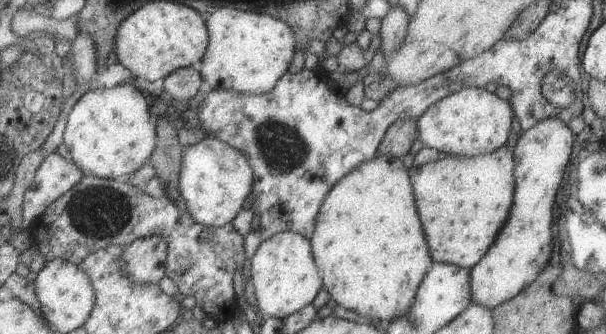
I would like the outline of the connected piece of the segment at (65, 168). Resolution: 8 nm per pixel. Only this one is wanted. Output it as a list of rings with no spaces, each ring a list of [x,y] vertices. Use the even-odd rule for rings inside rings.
[[[54,152],[41,159],[35,171],[33,181],[25,189],[21,203],[21,229],[32,227],[37,217],[40,217],[46,207],[62,197],[72,185],[76,185],[84,177],[82,169],[74,165],[67,156]]]

